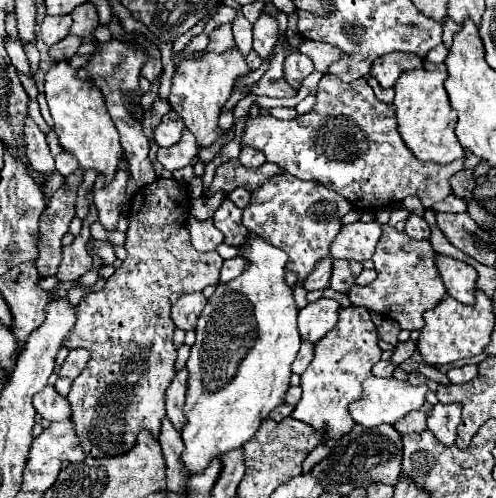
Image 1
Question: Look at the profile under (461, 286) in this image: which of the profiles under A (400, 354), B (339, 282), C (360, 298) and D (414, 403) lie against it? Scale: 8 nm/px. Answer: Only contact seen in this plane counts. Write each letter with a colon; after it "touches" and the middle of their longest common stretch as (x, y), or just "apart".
A: apart
B: apart
C: touches (440, 275)
D: apart

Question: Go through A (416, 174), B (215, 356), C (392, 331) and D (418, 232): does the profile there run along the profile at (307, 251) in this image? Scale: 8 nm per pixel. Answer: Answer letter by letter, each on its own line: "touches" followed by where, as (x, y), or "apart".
A: touches (323, 185)
B: touches (274, 246)
C: apart
D: apart

